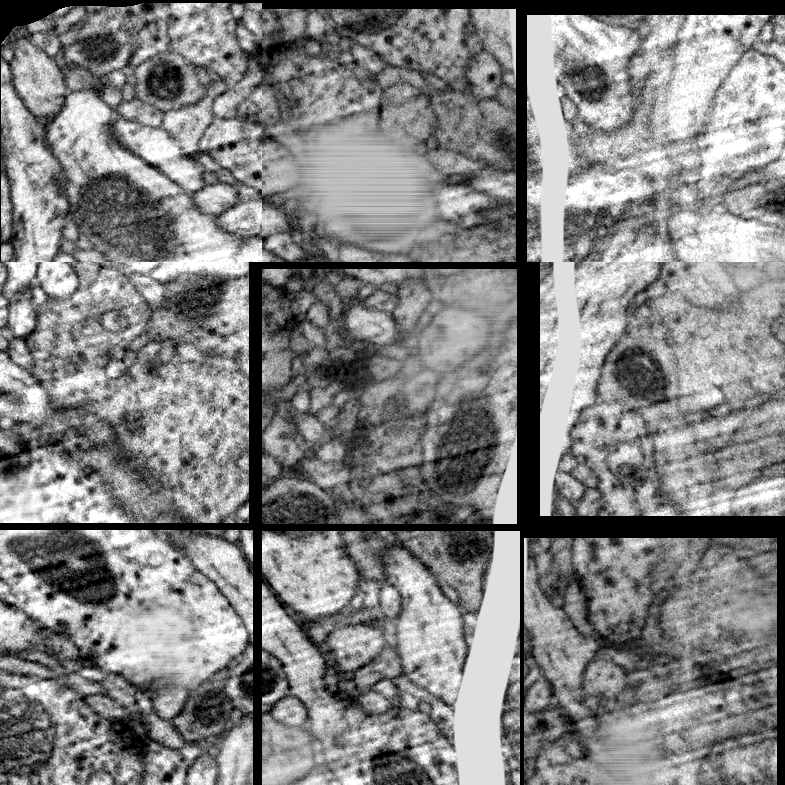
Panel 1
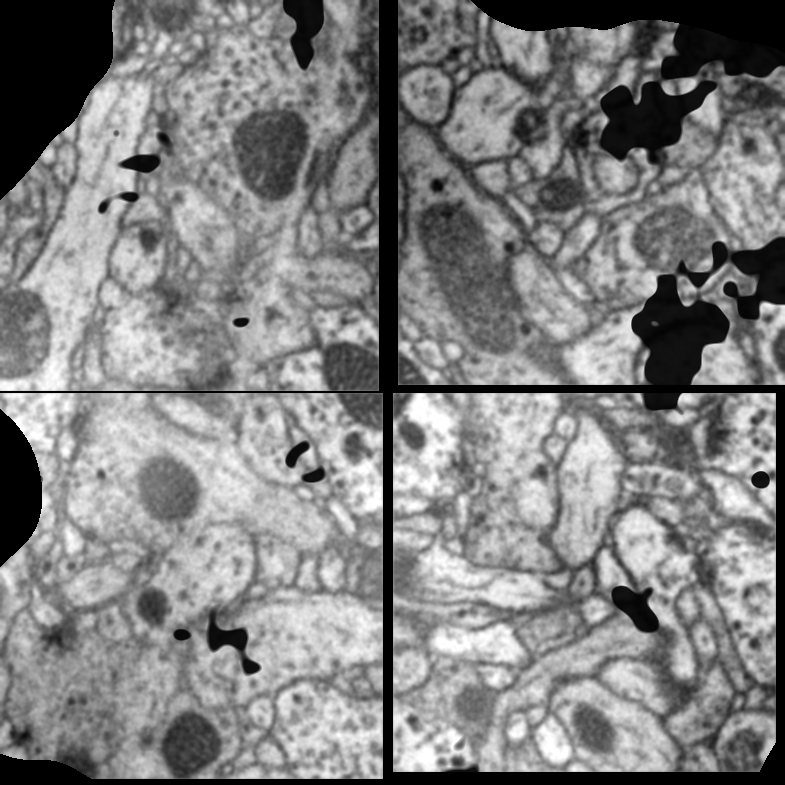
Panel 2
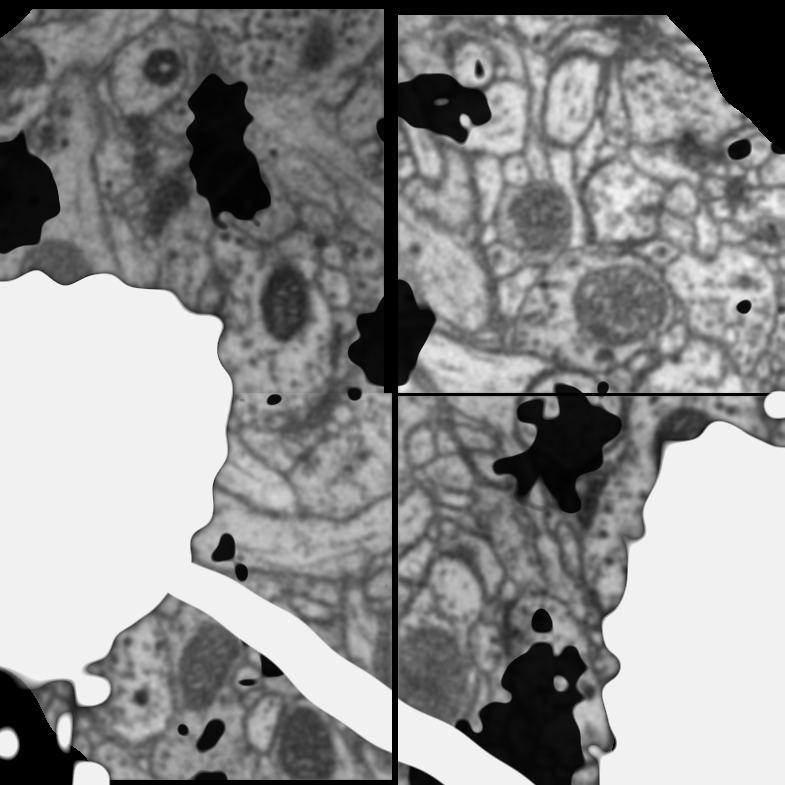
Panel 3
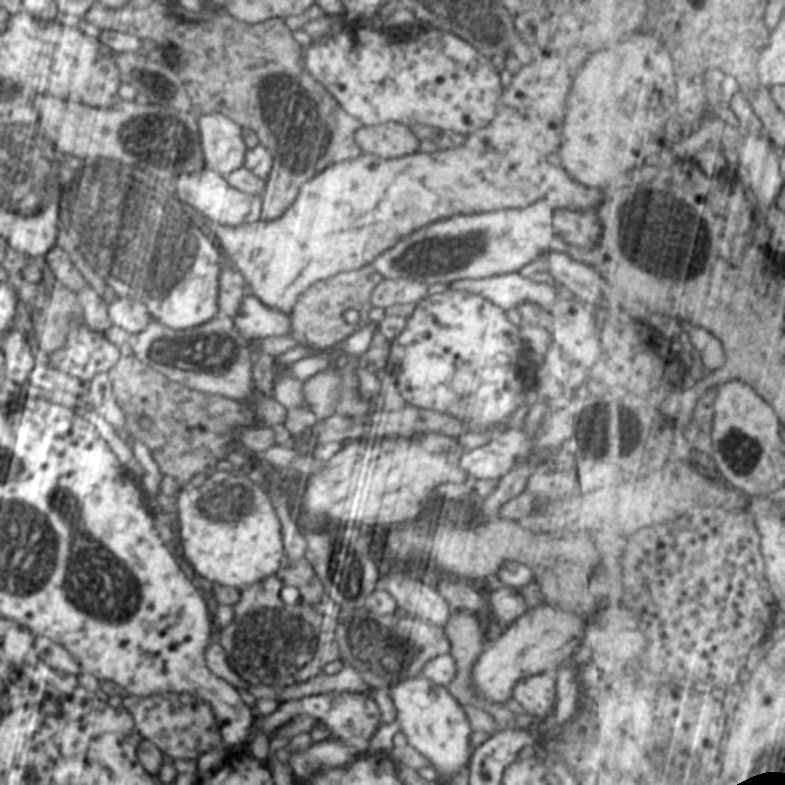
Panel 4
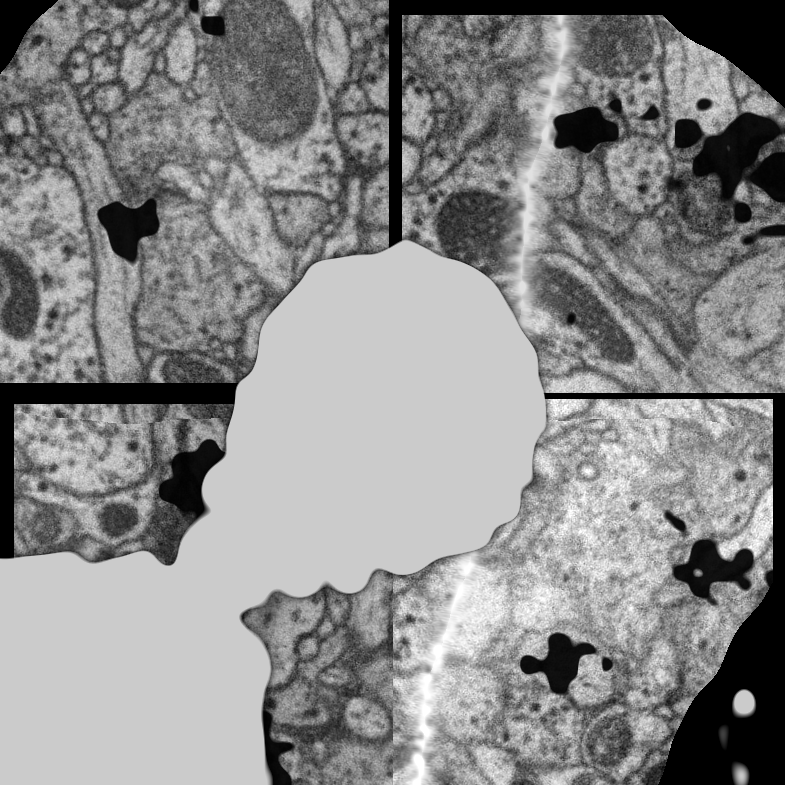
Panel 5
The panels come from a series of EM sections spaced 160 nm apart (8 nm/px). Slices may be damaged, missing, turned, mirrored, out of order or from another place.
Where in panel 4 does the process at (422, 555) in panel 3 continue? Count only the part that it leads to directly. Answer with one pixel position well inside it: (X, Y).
(256, 320)

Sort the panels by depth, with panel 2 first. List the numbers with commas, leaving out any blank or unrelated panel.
2, 3, 4, 5, 1

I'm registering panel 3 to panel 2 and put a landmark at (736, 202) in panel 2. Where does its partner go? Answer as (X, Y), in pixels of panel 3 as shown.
(704, 297)

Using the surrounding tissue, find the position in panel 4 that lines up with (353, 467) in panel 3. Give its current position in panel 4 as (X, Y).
(323, 335)

